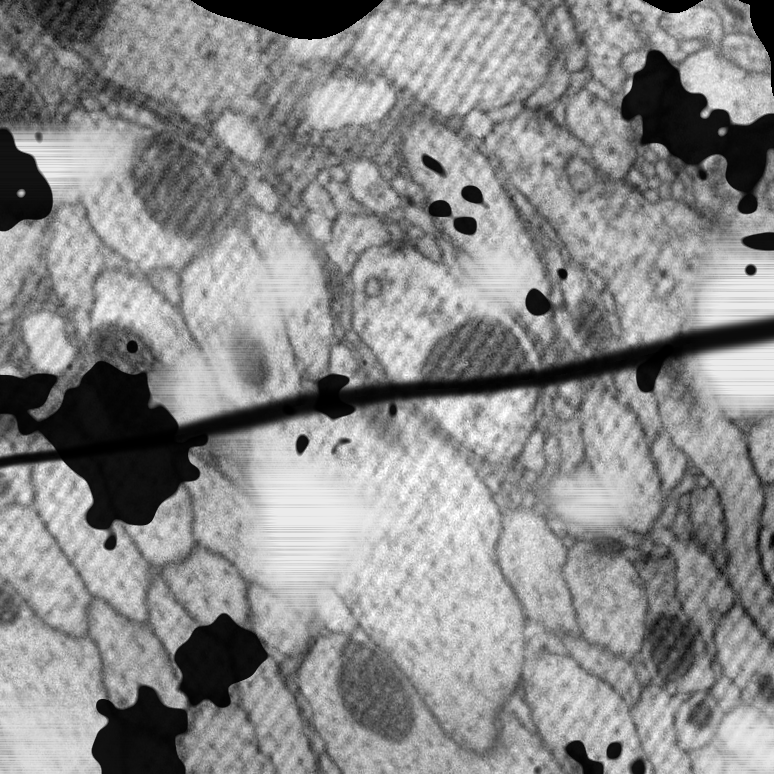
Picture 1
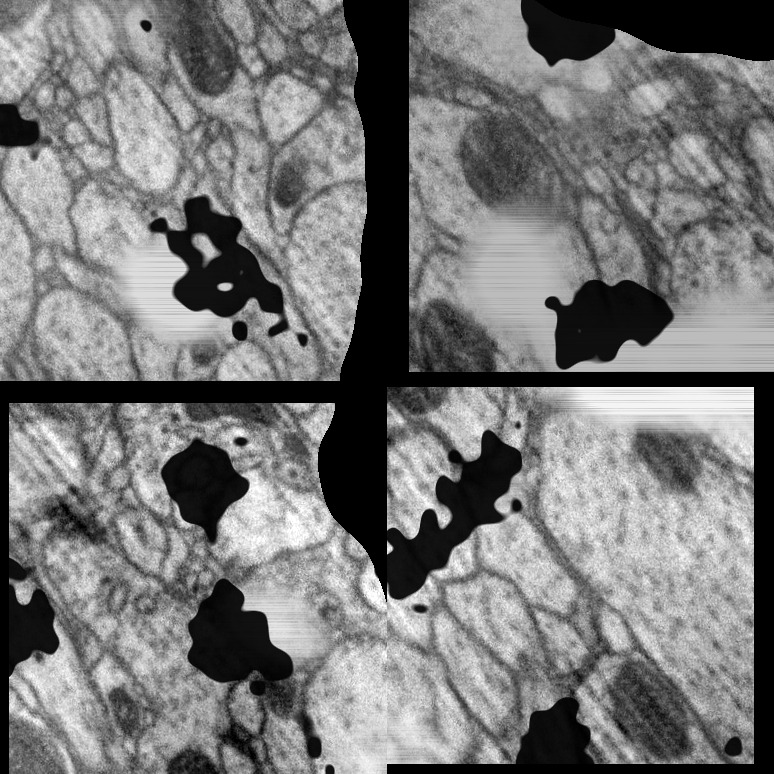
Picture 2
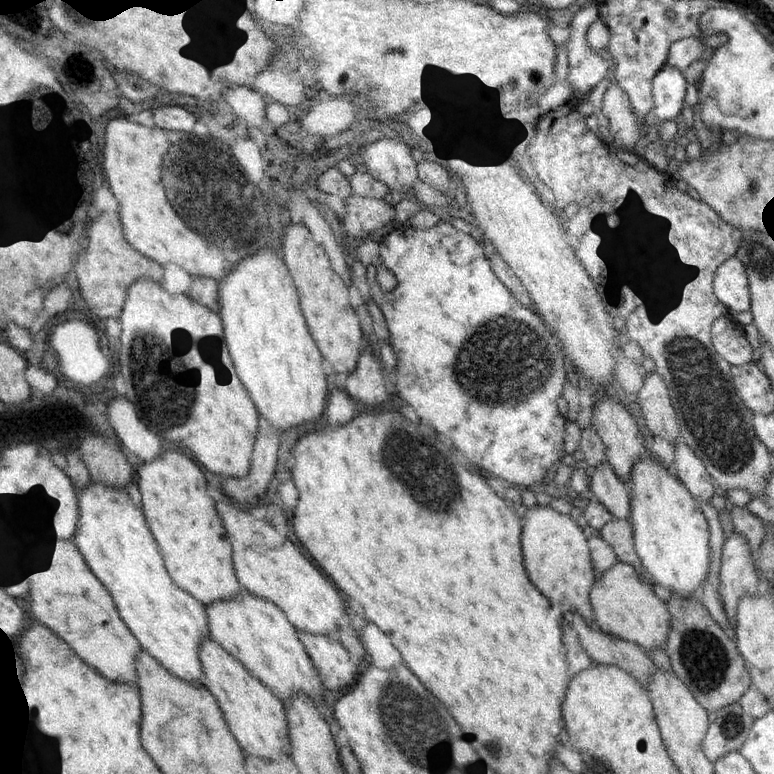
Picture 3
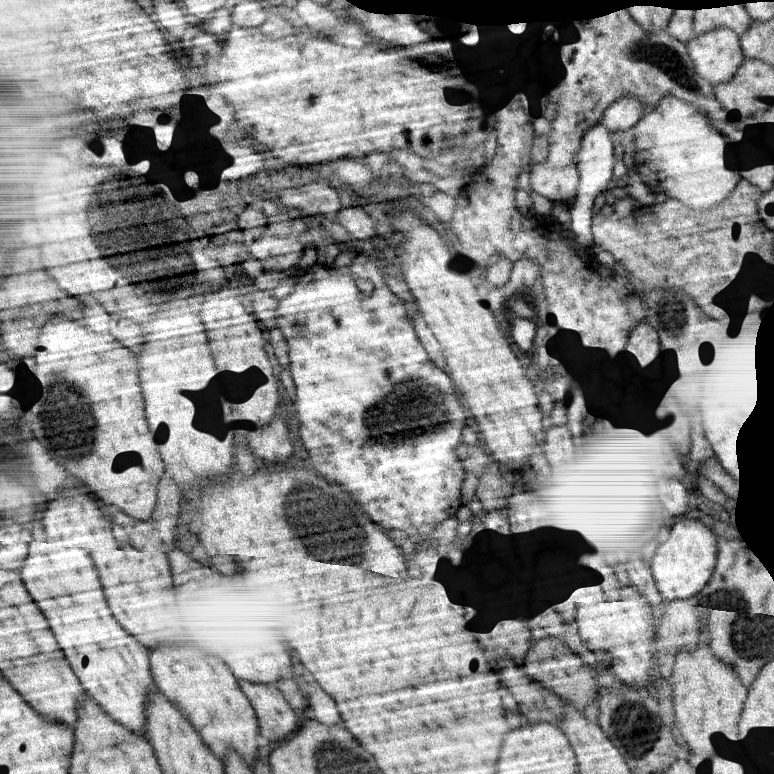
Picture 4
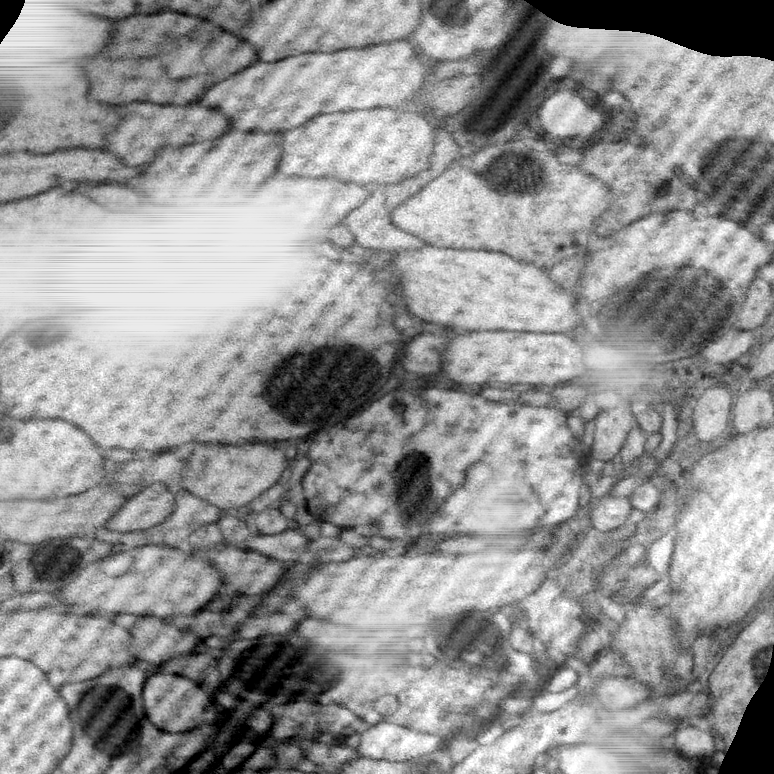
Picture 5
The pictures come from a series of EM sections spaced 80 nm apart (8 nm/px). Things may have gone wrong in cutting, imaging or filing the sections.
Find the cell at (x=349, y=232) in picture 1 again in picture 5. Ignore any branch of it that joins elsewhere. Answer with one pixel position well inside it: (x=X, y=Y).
(x=611, y=427)

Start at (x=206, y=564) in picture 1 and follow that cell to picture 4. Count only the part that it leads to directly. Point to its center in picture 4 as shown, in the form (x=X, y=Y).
(x=199, y=684)

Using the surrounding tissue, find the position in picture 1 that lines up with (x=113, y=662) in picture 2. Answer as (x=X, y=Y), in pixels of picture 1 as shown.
(x=574, y=257)

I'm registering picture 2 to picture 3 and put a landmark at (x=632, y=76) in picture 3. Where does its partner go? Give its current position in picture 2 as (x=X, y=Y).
(x=150, y=491)

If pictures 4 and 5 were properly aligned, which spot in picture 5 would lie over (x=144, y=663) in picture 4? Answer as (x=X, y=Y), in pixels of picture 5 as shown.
(x=286, y=122)

